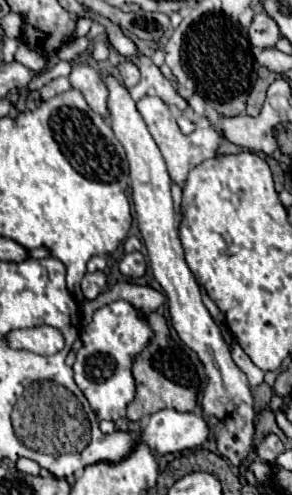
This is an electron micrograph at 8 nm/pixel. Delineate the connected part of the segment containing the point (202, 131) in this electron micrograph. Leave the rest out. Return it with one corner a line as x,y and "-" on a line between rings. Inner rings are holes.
145,97
136,103
138,111
141,113
153,139
159,146
165,163
167,163
167,171
171,175
171,181
181,185
187,179
187,173
199,165
205,159
211,159
217,155
217,147
221,145
223,137
219,131
215,131
209,125
199,125
189,137
183,135
173,119
173,115
169,113
169,107
159,99
159,97

